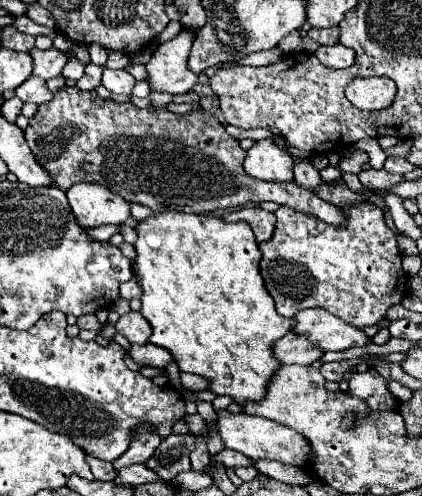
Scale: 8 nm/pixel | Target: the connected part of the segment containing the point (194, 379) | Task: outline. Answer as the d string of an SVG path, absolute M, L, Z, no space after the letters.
M181 373L181 385L189 391L203 391L207 389L207 381L199 375L193 375L193 373Z

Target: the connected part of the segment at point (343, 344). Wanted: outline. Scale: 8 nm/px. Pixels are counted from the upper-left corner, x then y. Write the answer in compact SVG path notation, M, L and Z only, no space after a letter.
M305 309L305 313L297 313L293 333L317 341L323 351L343 351L371 343L371 337L367 337L363 329L341 321L325 309Z

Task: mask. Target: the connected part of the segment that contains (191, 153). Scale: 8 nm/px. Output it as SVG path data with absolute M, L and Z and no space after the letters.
M79 87L59 89L49 103L39 105L39 111L29 119L25 139L35 153L37 161L53 173L53 181L59 189L67 191L71 185L87 181L111 187L113 193L121 195L129 203L151 207L155 213L167 209L183 213L209 213L215 209L241 207L245 203L273 201L277 205L289 205L295 211L315 215L321 221L337 225L341 213L337 207L319 199L313 191L303 189L295 181L259 181L243 171L243 151L239 141L225 133L223 125L205 109L191 111L185 115L169 113L165 109L139 109L133 103L115 103L113 99L101 99L97 91L81 91Z

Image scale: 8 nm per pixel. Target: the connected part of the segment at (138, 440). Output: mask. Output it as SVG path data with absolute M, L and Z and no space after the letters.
M141 425L141 429L137 429L137 437L133 439L133 445L129 445L129 449L117 461L113 461L113 467L123 469L127 465L149 461L149 457L155 453L159 443L161 443L161 437L153 437L153 433L149 433L149 429Z

